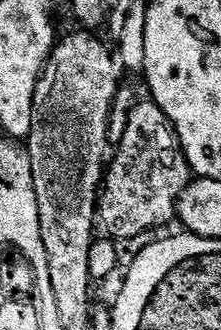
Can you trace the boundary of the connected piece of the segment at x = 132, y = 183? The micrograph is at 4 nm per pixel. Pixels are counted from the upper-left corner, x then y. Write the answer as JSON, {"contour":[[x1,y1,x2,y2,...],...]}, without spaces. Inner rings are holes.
{"contour":[[138,100,124,121,121,142,116,142,99,194,100,224,105,224,117,239,141,237,174,220,177,201,191,180,189,160,181,149,177,130,153,100]]}

